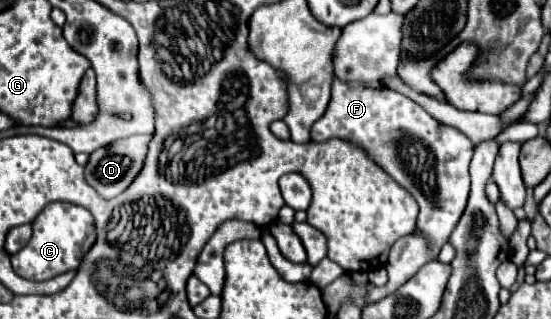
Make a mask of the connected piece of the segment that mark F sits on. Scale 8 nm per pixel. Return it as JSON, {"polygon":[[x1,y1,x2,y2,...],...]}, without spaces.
{"polygon":[[337,76,331,84,331,100,325,114,311,126,313,142,341,138,365,150,397,184,401,184,419,204,417,232,403,236,391,248,387,260,389,282,383,288,371,288,367,302,377,302,395,292,423,264,437,258,441,246,449,240,461,218,469,196,469,162,473,142,453,126,445,126,429,116,417,102,385,86,365,86,343,82]]}

